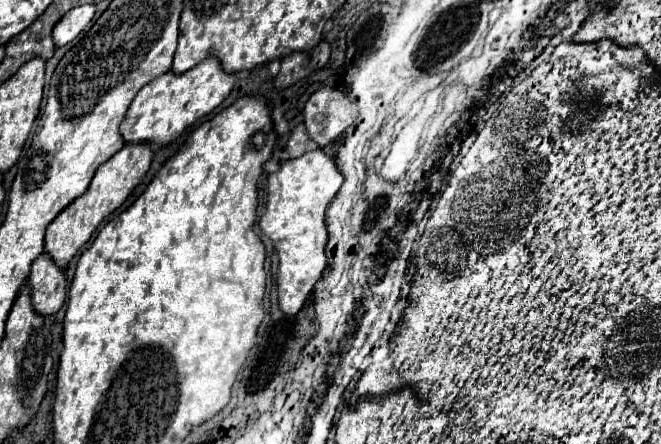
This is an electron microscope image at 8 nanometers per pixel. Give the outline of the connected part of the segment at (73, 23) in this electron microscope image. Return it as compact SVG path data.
M84 4L66 12L66 16L62 16L62 20L54 26L54 44L64 46L72 42L94 18L94 12L96 12L94 4Z

